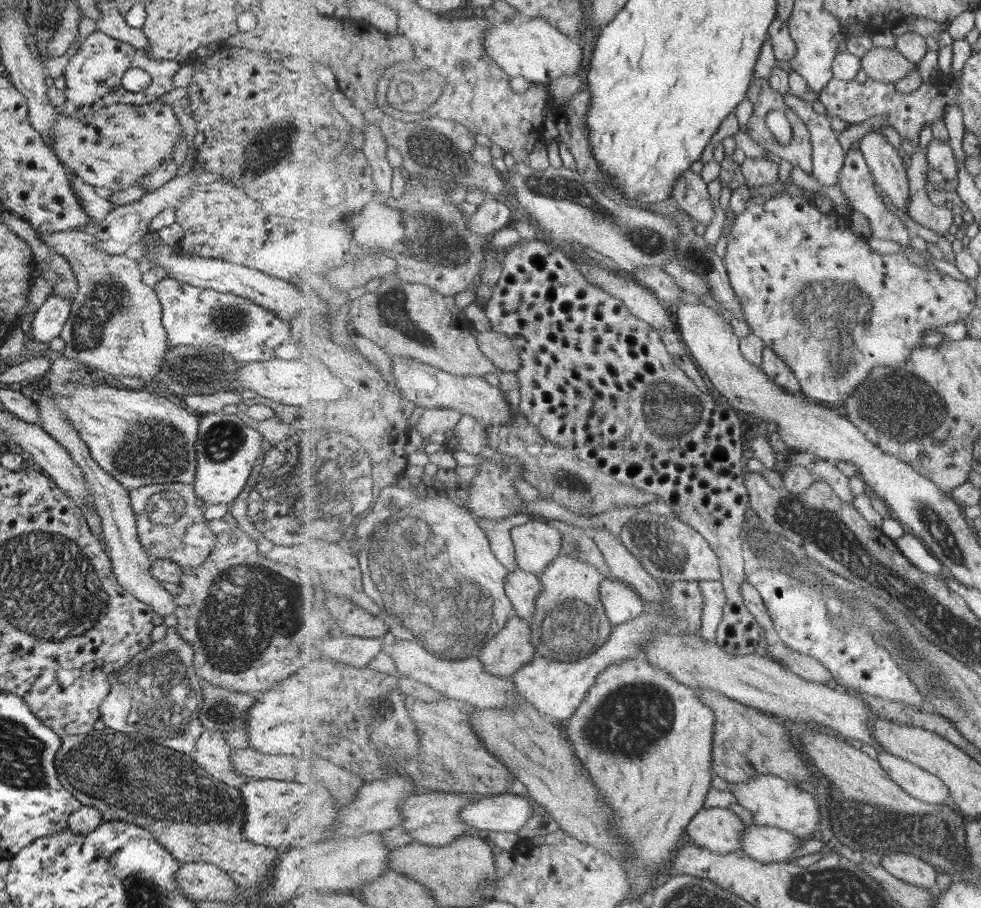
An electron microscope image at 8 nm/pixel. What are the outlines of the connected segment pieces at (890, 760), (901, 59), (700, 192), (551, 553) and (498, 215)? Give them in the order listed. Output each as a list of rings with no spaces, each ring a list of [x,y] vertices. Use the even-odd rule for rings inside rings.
[[[883,752],[878,754],[877,760],[896,783],[922,801],[934,805],[945,802],[951,795],[950,788],[942,778],[906,759]]]
[[[875,47],[862,57],[862,68],[868,77],[886,83],[898,83],[916,70],[916,64],[899,49]]]
[[[688,170],[675,183],[673,198],[680,208],[689,214],[695,222],[711,226],[715,220],[715,207],[709,195],[707,183],[699,174]]]
[[[532,517],[529,522],[512,530],[516,546],[518,568],[525,572],[540,575],[561,552],[561,532],[545,519]]]
[[[483,197],[477,211],[469,218],[469,230],[479,236],[492,235],[495,231],[509,226],[511,208],[499,200]]]

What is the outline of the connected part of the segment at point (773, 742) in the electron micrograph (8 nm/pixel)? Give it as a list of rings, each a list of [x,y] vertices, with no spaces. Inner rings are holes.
[[[697,689],[699,698],[703,703],[707,703],[709,708],[713,708],[715,712],[715,731],[713,742],[713,766],[711,766],[714,775],[725,780],[729,785],[747,782],[755,778],[758,773],[771,774],[783,780],[797,784],[797,782],[810,781],[810,776],[813,776],[813,768],[811,774],[806,769],[810,766],[809,762],[804,762],[800,757],[800,752],[796,752],[791,746],[789,733],[784,733],[785,728],[780,723],[780,718],[773,713],[764,713],[763,711],[747,705],[747,710],[744,703],[732,700],[731,698],[713,690]]]

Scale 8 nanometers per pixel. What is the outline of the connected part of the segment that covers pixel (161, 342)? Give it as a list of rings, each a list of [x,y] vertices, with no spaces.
[[[90,229],[37,236],[49,250],[69,262],[77,280],[77,293],[59,334],[65,343],[59,355],[94,366],[104,374],[143,379],[152,388],[154,374],[161,367],[163,354],[169,346],[160,323],[160,302],[155,291],[141,282],[143,270],[139,263],[124,254],[99,252],[91,246]]]

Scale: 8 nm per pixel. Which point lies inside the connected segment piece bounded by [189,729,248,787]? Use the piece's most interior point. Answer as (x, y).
(211, 752)

